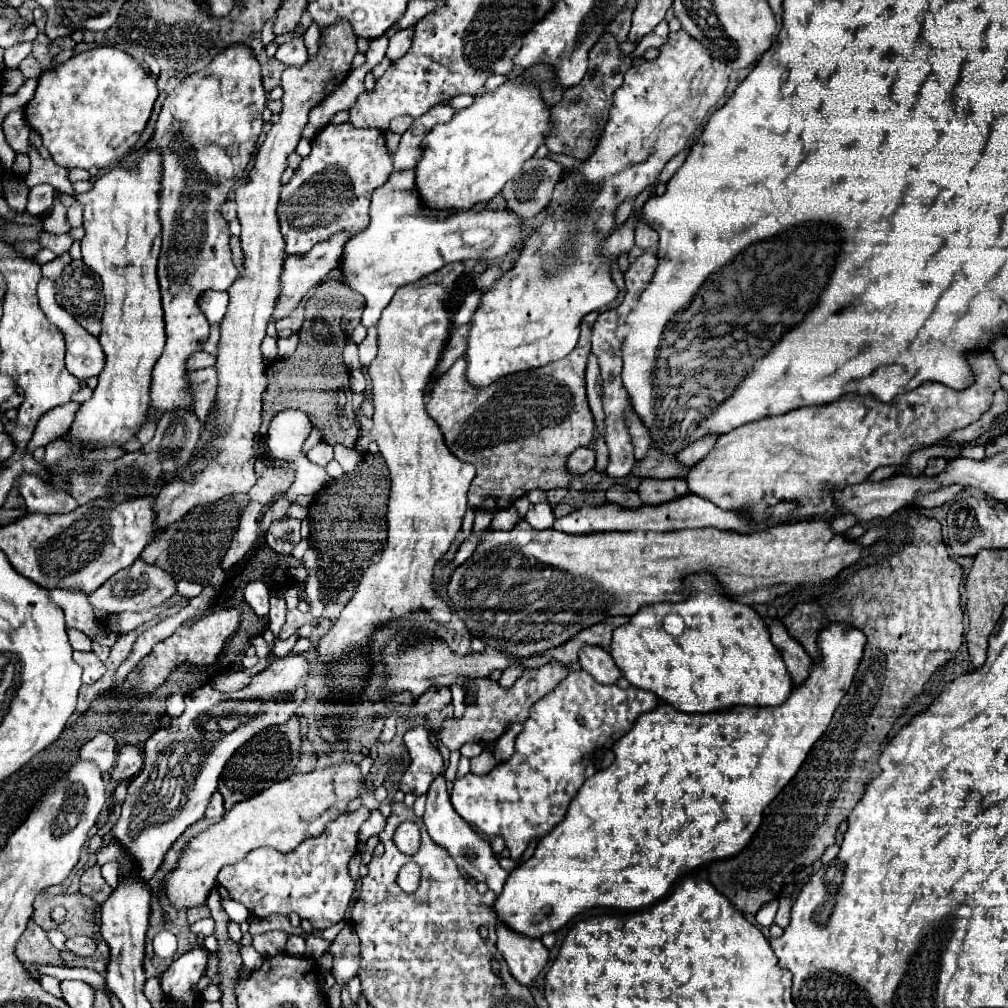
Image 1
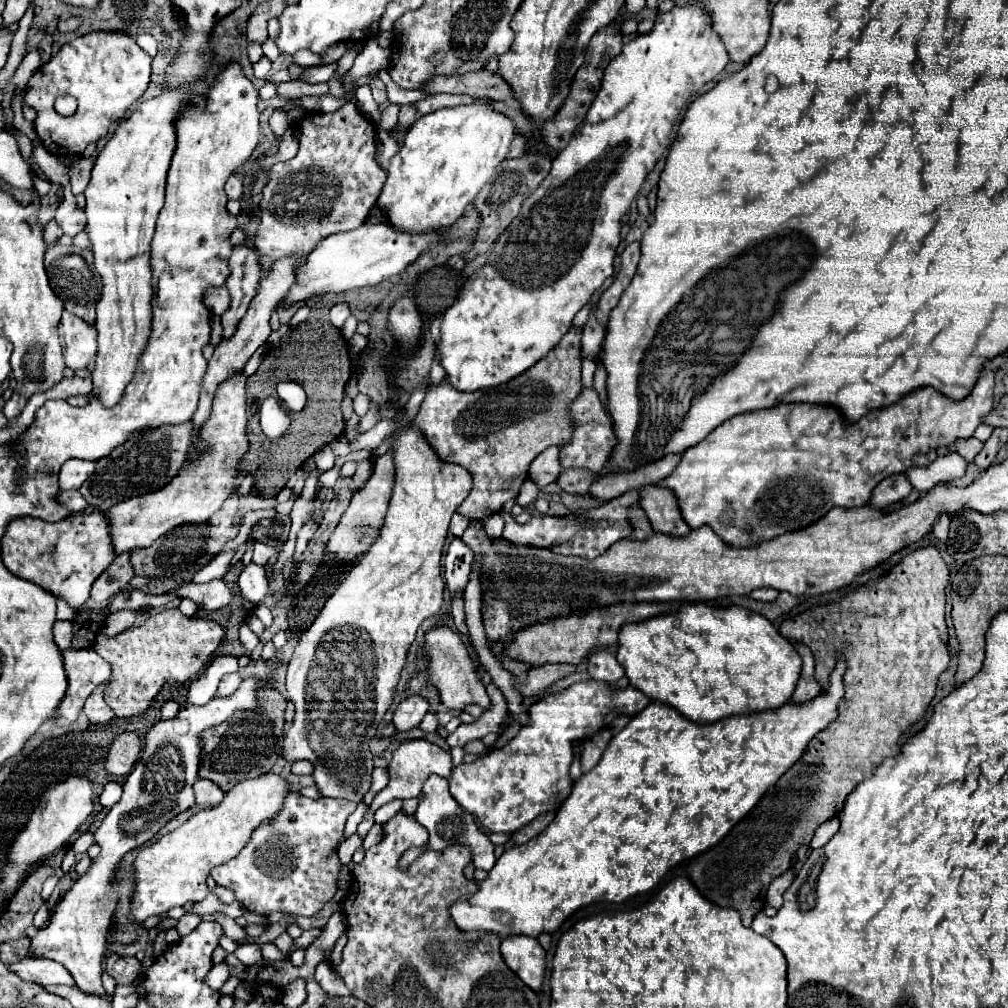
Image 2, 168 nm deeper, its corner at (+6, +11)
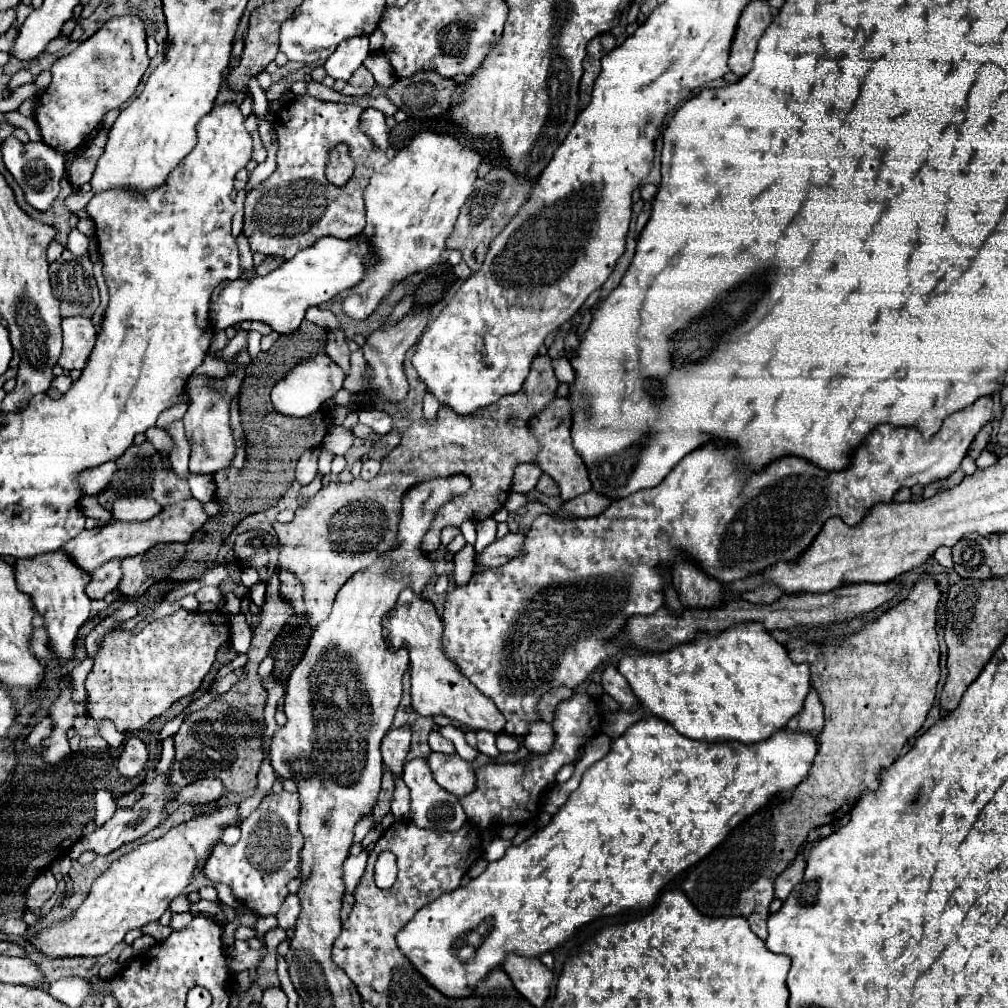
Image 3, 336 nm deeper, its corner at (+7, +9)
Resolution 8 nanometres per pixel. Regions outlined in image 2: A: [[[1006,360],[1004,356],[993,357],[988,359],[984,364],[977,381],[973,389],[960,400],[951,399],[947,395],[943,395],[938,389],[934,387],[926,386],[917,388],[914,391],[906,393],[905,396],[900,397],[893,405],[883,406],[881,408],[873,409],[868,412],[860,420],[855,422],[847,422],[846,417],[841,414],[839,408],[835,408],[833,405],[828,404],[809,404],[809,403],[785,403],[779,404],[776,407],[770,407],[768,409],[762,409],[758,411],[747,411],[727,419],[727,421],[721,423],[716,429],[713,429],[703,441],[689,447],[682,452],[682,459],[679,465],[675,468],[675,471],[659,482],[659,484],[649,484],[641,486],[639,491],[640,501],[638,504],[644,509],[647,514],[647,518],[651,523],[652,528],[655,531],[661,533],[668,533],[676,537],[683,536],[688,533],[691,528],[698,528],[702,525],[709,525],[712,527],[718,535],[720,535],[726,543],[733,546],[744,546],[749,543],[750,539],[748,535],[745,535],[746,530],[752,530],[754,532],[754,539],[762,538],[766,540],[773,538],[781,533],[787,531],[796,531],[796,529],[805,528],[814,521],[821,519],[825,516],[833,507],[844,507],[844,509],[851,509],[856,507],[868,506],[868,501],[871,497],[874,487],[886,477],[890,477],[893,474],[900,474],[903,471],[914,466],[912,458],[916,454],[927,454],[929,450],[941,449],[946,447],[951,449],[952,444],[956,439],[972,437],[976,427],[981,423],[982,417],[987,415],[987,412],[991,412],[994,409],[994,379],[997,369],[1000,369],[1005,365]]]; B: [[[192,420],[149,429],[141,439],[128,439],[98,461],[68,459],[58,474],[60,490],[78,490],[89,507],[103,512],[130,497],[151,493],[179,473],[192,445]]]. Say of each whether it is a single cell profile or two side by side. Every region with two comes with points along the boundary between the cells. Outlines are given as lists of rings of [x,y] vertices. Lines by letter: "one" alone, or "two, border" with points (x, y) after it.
A: two, border (657, 484), (667, 486), (674, 492), (682, 518), (691, 527)
B: two, border (95, 461), (94, 469), (79, 486), (78, 490)

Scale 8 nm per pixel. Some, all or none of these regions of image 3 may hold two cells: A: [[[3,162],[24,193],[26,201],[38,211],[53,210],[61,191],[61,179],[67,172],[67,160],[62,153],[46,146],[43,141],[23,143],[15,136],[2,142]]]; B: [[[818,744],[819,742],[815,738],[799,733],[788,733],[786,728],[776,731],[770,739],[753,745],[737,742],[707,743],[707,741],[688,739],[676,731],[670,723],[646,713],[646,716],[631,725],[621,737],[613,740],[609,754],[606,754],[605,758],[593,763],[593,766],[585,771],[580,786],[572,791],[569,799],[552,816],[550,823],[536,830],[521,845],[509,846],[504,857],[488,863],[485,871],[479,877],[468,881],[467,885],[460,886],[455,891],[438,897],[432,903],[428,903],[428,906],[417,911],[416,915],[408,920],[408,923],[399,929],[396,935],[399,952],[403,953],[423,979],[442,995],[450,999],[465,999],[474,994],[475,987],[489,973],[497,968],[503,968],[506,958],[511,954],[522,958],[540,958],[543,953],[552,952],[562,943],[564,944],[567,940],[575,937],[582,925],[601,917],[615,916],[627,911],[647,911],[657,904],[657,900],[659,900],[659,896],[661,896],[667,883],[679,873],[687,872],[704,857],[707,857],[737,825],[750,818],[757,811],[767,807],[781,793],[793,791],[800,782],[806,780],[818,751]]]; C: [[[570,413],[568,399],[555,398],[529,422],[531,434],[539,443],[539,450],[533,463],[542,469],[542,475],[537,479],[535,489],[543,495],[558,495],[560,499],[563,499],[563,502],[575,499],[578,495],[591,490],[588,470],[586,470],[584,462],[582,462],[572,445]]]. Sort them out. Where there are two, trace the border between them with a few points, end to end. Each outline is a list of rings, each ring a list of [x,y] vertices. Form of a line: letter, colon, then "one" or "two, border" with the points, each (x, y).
A: one
B: one
C: two, border (542, 472), (545, 472), (556, 483), (558, 494)

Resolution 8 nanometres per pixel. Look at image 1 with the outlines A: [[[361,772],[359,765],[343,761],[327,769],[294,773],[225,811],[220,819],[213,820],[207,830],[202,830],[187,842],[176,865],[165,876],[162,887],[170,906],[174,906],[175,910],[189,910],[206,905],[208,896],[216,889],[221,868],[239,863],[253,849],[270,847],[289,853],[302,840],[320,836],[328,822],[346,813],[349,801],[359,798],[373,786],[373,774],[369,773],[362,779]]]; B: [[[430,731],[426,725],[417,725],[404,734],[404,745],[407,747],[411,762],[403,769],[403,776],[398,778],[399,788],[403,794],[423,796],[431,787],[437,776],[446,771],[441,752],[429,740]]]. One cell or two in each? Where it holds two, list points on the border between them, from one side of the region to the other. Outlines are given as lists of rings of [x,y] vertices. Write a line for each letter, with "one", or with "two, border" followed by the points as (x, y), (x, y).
A: one
B: one

